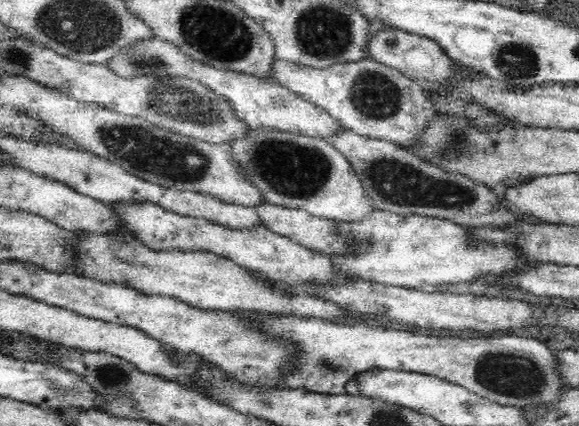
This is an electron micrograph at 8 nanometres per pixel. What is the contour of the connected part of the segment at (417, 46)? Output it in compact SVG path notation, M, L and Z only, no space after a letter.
M387 28L371 34L367 38L364 51L365 59L375 60L379 64L395 68L413 81L425 79L443 82L444 80L456 79L458 77L456 68L463 65L460 62L452 62L433 40L400 29Z

